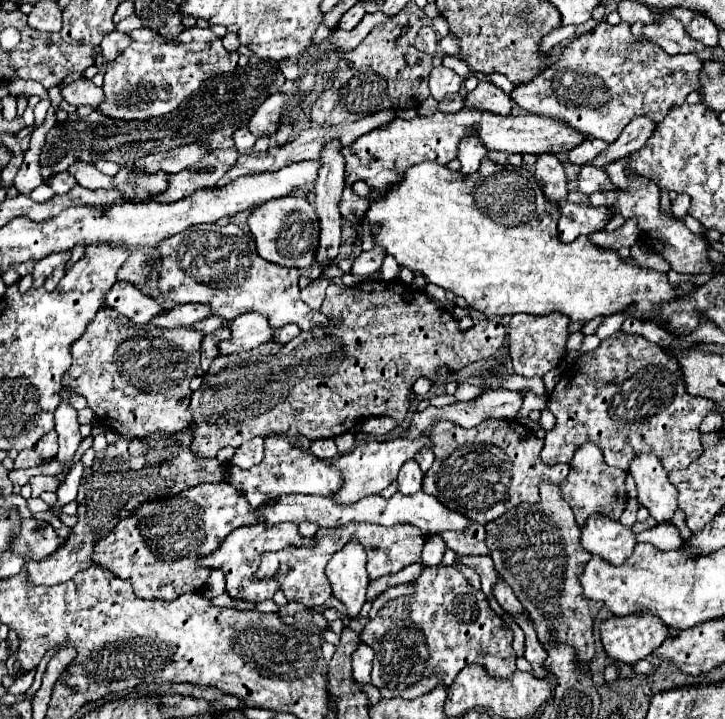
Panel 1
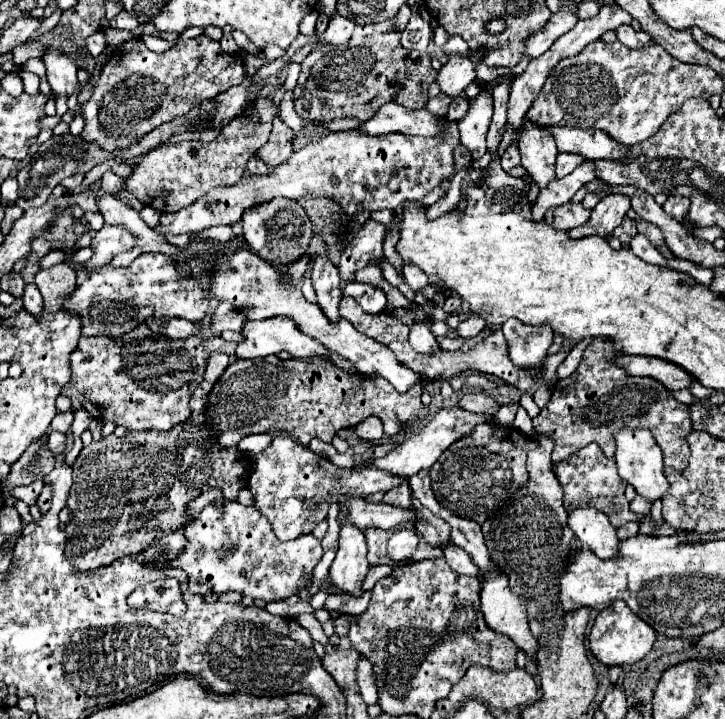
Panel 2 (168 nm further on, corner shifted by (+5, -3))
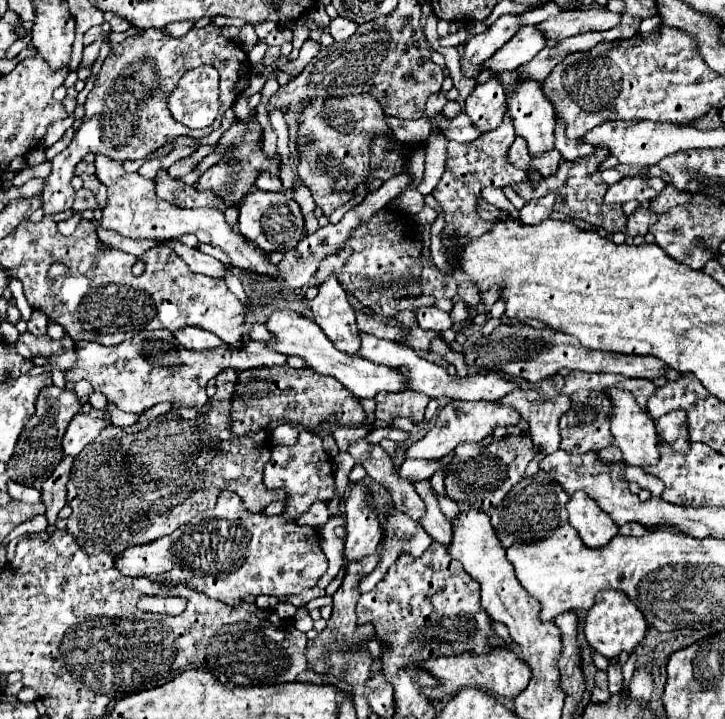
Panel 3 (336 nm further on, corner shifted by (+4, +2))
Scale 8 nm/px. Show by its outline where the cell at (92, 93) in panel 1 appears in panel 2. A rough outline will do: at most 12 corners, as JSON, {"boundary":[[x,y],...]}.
{"boundary":[[48,50],[48,84],[56,98],[80,92],[78,68],[66,54]]}

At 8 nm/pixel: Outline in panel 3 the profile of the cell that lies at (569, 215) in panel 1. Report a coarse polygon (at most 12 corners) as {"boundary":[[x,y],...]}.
{"boundary":[[625,177],[611,185],[605,203],[651,201],[657,191],[647,177]]}

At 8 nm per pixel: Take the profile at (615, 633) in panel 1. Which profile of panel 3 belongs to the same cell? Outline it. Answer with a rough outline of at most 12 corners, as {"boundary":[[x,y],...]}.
{"boundary":[[623,591],[597,593],[587,643],[607,659],[631,653],[645,617]]}

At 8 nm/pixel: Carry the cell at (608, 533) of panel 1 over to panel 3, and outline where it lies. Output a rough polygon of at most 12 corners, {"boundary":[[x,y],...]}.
{"boundary":[[583,491],[567,501],[569,523],[587,547],[619,533],[613,519]]}

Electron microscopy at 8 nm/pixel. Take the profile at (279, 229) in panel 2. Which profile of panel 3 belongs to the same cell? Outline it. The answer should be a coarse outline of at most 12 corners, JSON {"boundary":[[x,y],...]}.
{"boundary":[[255,189],[241,235],[267,253],[291,251],[305,223],[285,193]]}

